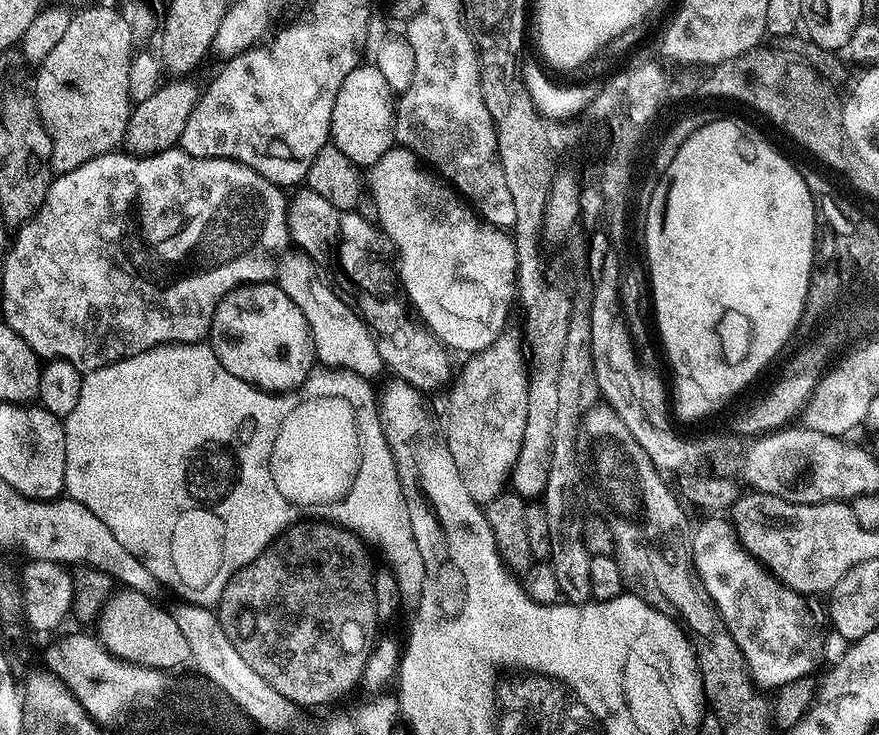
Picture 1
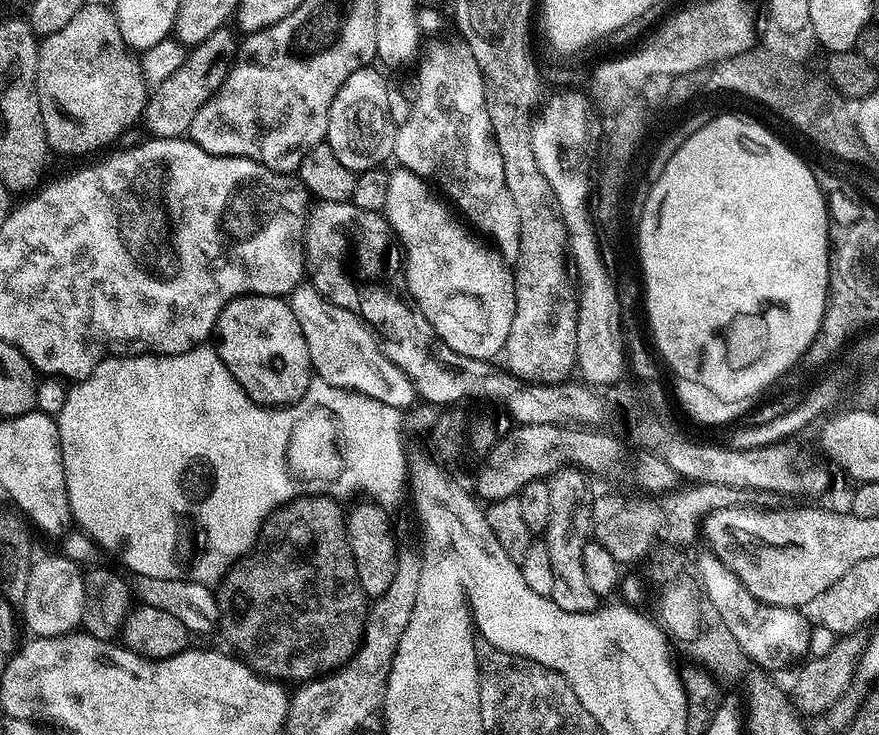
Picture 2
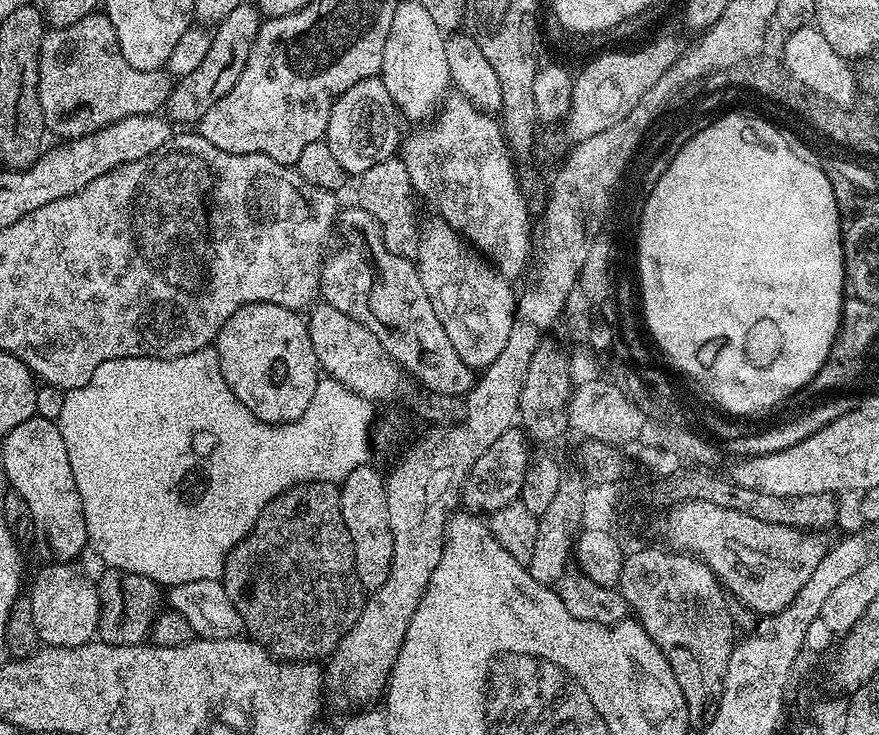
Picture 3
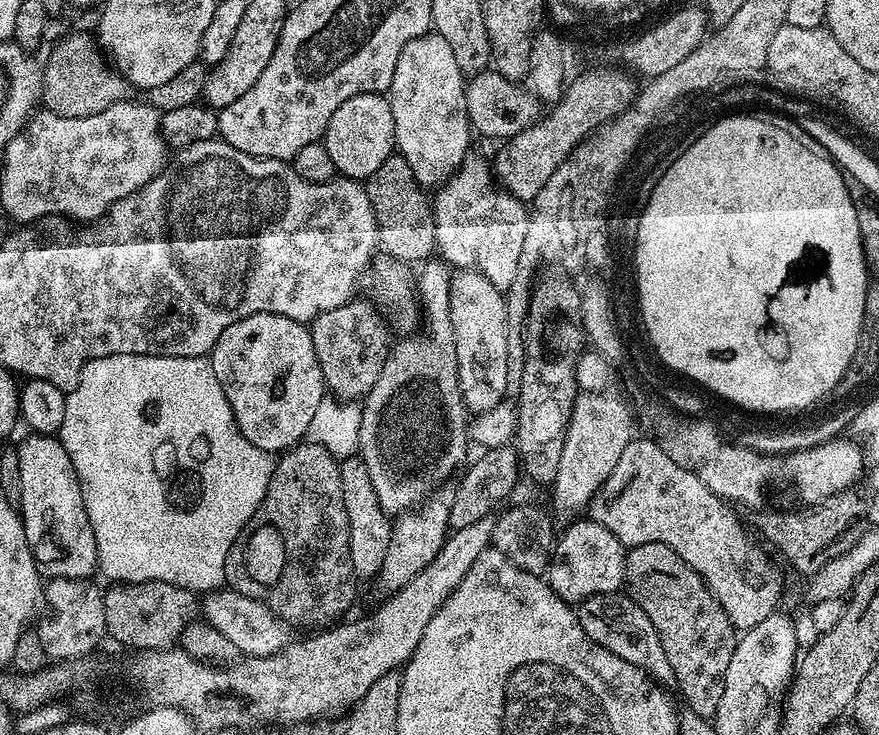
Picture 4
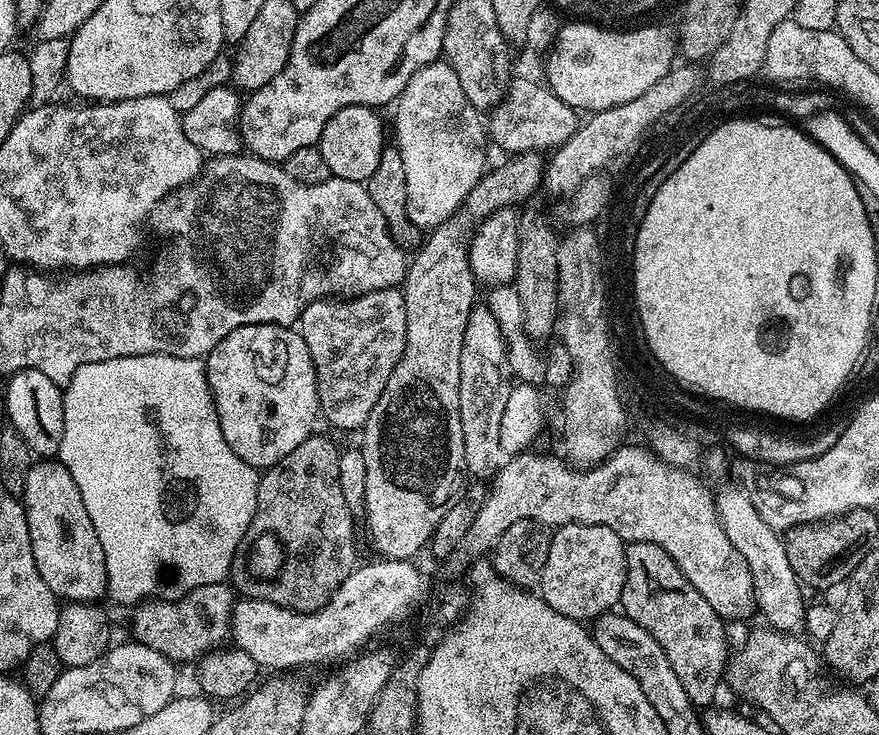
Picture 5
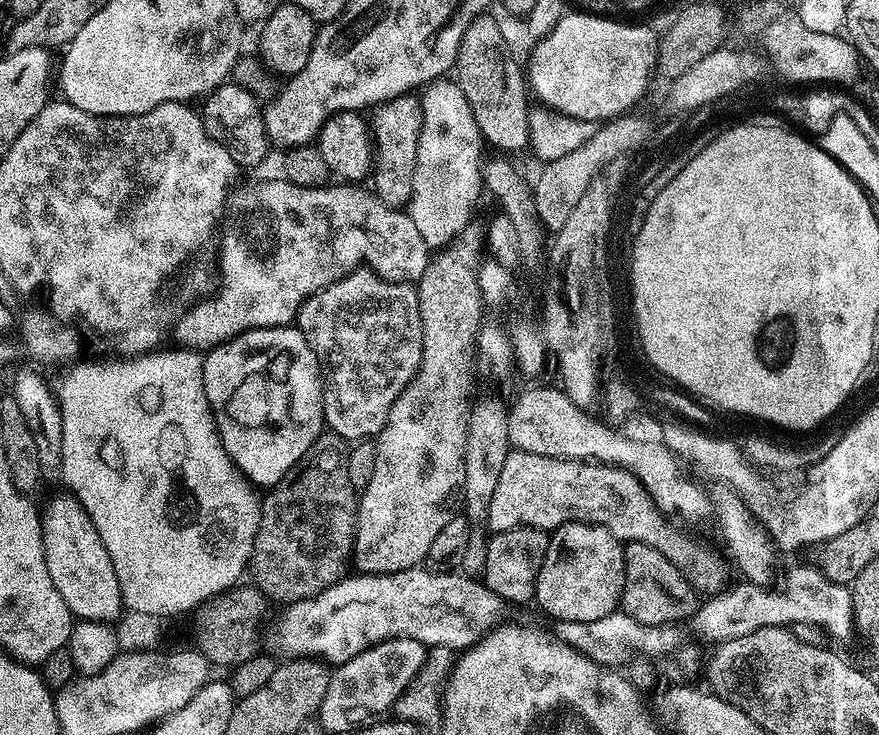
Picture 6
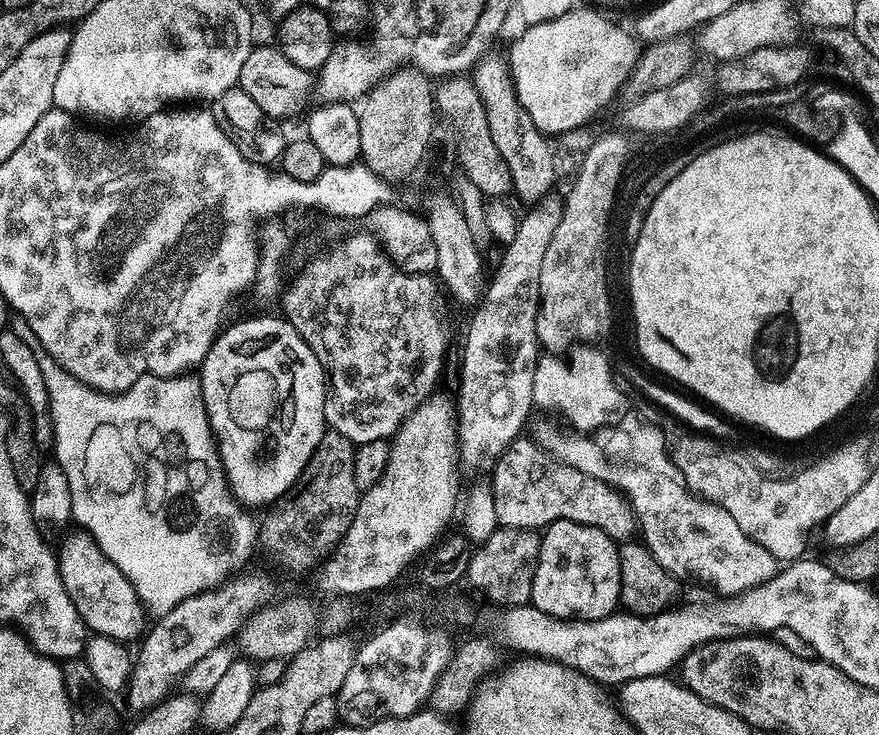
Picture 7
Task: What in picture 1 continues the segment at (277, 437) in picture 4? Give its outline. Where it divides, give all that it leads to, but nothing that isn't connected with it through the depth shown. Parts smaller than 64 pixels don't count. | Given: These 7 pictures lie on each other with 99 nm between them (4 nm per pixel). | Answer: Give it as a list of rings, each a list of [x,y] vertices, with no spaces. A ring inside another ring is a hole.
[[[251,282],[229,288],[212,310],[212,325],[208,327],[206,340],[222,366],[226,366],[234,378],[242,378],[242,382],[266,392],[284,392],[297,387],[308,375],[311,362],[314,362],[312,334],[303,310],[276,282]]]

